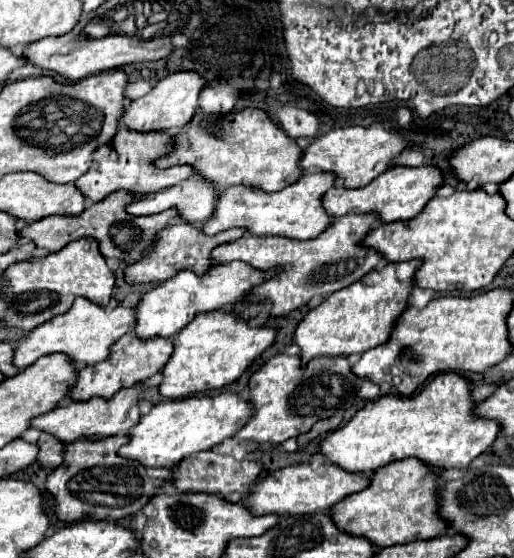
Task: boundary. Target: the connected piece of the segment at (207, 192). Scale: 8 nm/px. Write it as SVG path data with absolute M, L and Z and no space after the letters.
M192 176L168 190L132 202L126 212L132 216L146 216L176 206L184 220L196 224L212 216L212 200L216 200L216 192L220 190L212 188L208 180L196 180L196 176Z

